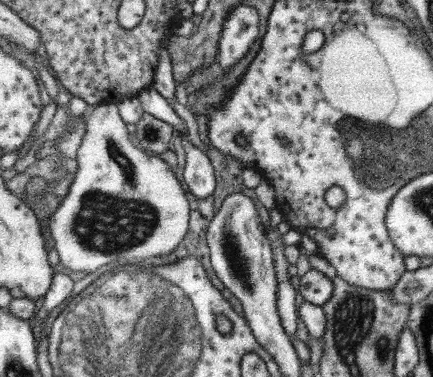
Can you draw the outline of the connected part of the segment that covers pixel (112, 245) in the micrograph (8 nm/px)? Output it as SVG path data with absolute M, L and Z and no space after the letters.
M117 102L90 108L86 114L86 132L77 150L78 170L68 193L49 221L49 232L59 262L71 271L93 273L107 263L133 263L133 259L151 259L173 253L189 231L190 200L186 189L170 165L158 155L139 149Z

